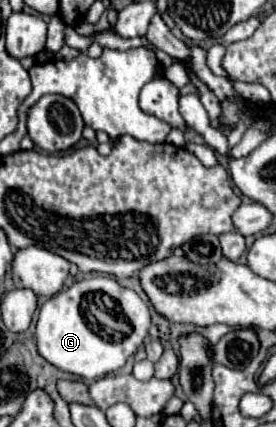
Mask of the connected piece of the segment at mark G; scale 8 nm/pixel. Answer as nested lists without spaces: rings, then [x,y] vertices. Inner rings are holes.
[[[96,276],[80,280],[46,300],[36,322],[36,344],[38,352],[52,366],[86,380],[96,380],[122,368],[140,346],[140,340],[146,338],[148,328],[150,312],[144,300],[132,288],[120,286],[114,278]],[[84,306],[106,306],[106,324],[100,324]]]

